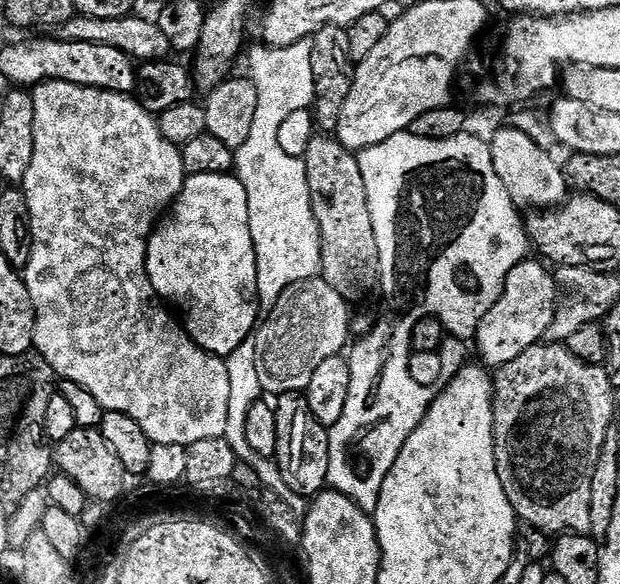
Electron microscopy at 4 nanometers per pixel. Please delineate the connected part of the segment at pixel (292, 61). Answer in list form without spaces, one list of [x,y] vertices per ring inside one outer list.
[[[300,41],[287,47],[250,48],[248,76],[255,83],[259,95],[259,107],[255,111],[255,123],[251,126],[251,135],[247,143],[235,151],[235,175],[247,191],[247,211],[251,223],[251,237],[255,243],[257,256],[257,295],[262,314],[269,313],[277,300],[295,283],[314,280],[321,271],[321,231],[315,219],[311,203],[311,191],[307,187],[307,167],[299,157],[287,155],[279,147],[279,126],[287,120],[291,111],[300,109],[312,110],[317,96],[315,95],[315,75],[311,67],[313,58],[313,41]]]

